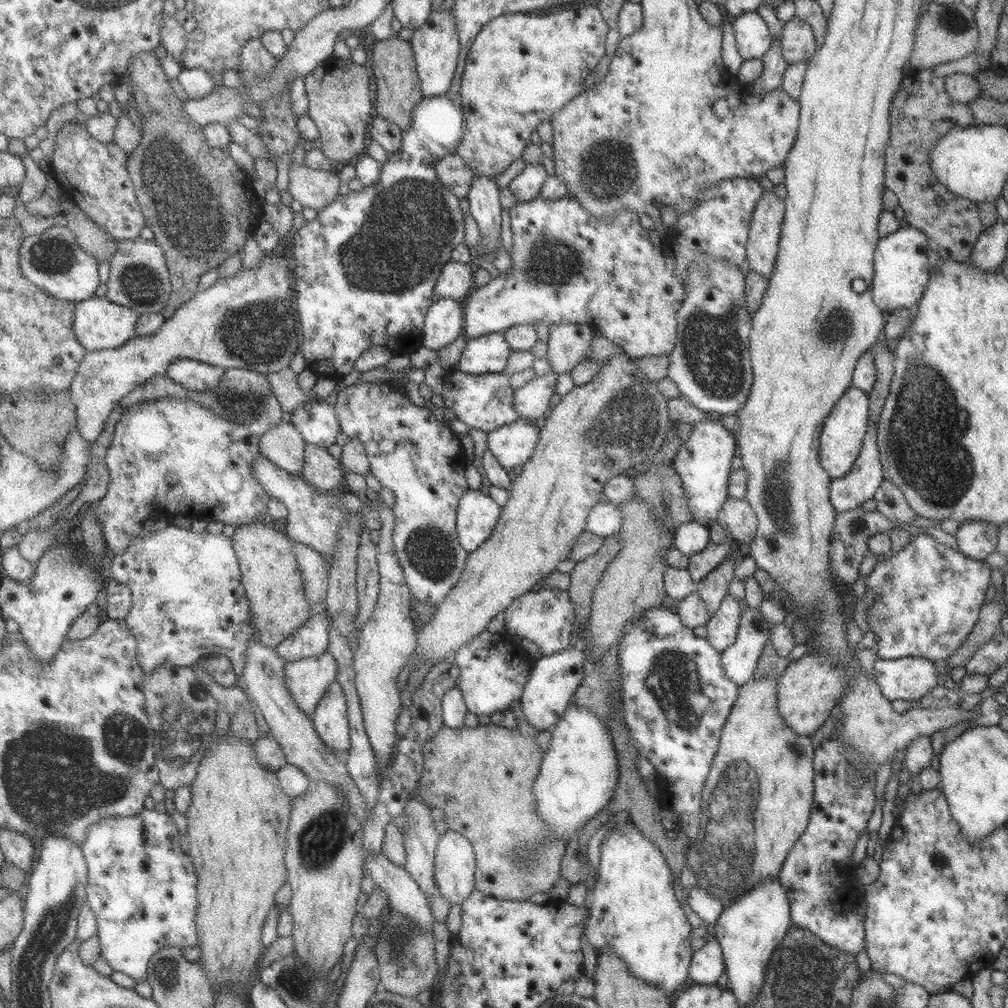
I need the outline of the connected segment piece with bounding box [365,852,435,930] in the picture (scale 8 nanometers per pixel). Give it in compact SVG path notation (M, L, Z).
M365 852L365 868L375 886L387 892L394 911L417 920L421 930L433 928L431 902L406 867L397 866L385 853L369 856Z

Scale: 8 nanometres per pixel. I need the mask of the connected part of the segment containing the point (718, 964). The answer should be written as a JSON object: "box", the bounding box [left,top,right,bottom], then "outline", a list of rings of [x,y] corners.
{"box":[688,936,724,985],"outline":[[[709,936],[705,945],[693,952],[688,977],[695,984],[716,985],[715,981],[724,974],[724,961],[719,942]]]}

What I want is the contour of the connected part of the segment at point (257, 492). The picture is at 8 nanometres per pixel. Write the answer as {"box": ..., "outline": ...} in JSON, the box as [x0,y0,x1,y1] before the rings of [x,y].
{"box":[90,396,273,556],"outline":[[[161,396],[161,398],[157,398],[157,400],[133,404],[131,407],[124,409],[123,415],[116,423],[112,443],[106,451],[105,462],[108,465],[111,480],[109,491],[101,501],[91,504],[90,507],[93,508],[94,506],[94,515],[97,516],[98,522],[102,526],[104,538],[106,539],[111,556],[125,554],[127,548],[130,548],[130,543],[136,539],[139,532],[142,532],[143,524],[141,523],[149,518],[151,514],[155,514],[155,512],[161,512],[161,514],[167,512],[167,514],[188,516],[191,520],[199,519],[205,520],[206,522],[217,520],[223,524],[231,525],[234,528],[269,519],[268,505],[273,497],[271,497],[262,484],[258,482],[258,477],[254,476],[254,463],[261,454],[261,437],[259,435],[251,432],[250,428],[243,426],[243,424],[235,424],[235,422],[227,420],[226,417],[219,416],[219,414],[212,411],[211,408],[205,408],[205,406],[199,404],[199,402],[195,402],[193,398]]]}

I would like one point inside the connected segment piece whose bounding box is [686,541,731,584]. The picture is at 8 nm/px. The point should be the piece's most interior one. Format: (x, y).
(699, 564)

